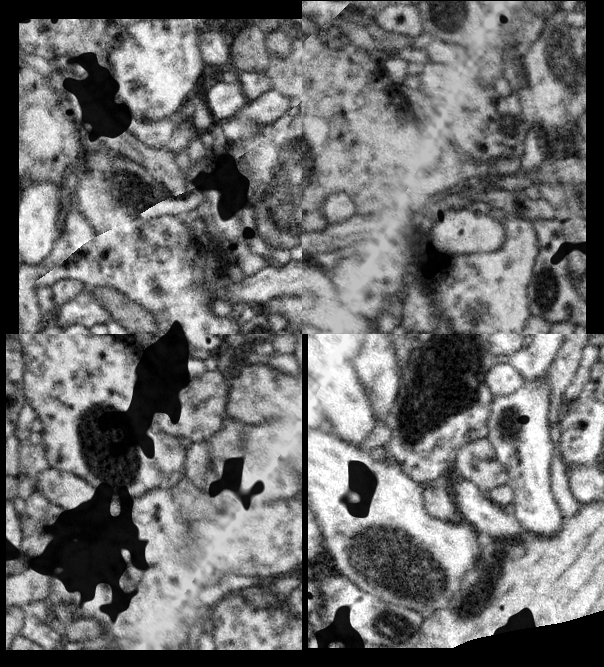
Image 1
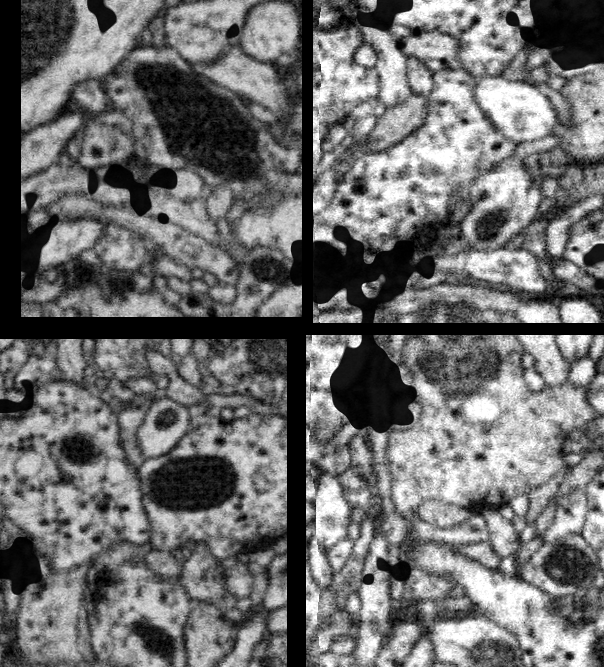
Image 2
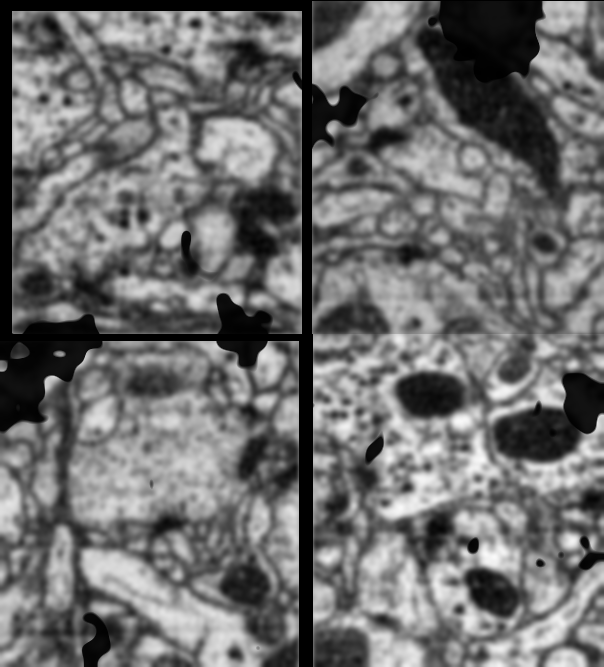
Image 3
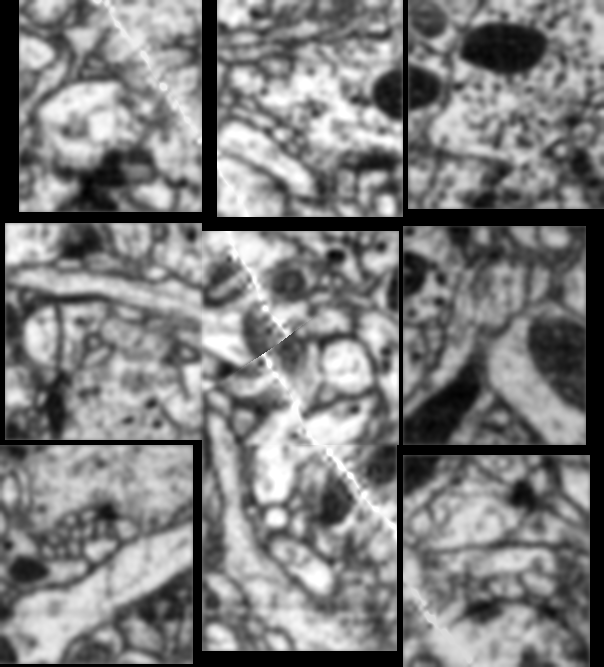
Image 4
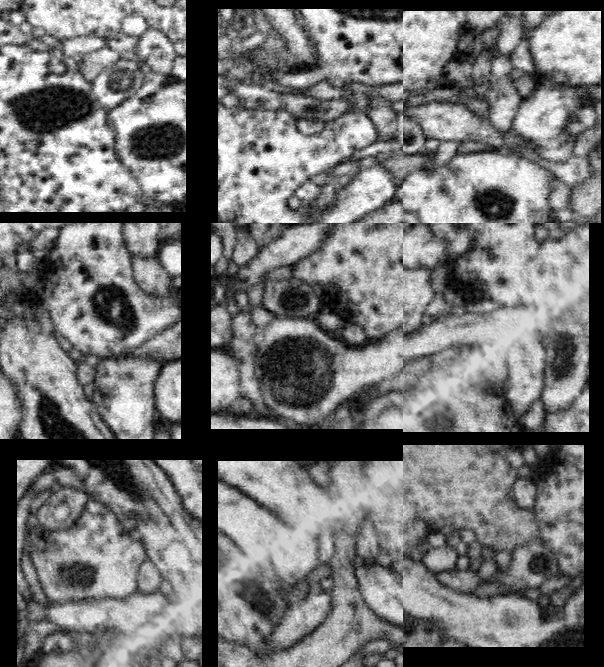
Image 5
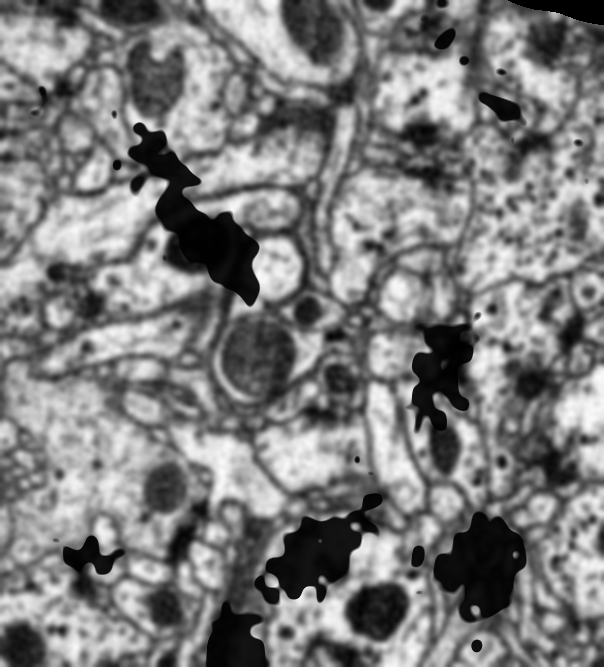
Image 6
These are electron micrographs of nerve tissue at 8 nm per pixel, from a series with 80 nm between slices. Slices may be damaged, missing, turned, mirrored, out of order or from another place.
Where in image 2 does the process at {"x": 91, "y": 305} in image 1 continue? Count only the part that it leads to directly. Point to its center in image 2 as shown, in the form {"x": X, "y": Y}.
{"x": 392, "y": 65}

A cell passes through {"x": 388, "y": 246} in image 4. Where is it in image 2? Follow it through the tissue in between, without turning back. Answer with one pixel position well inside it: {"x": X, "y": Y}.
{"x": 210, "y": 638}

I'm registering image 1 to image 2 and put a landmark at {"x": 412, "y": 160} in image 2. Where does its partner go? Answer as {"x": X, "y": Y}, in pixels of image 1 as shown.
{"x": 138, "y": 279}

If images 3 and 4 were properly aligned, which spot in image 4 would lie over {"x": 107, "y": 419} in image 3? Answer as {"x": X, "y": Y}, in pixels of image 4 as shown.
{"x": 176, "y": 404}

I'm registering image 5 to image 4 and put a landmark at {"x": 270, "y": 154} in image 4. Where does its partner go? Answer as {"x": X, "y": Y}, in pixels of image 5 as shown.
{"x": 329, "y": 213}

